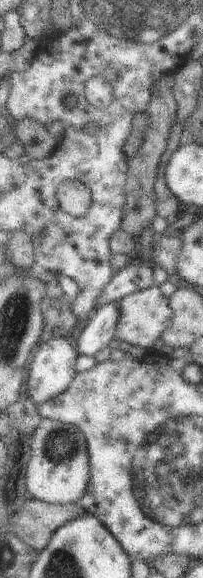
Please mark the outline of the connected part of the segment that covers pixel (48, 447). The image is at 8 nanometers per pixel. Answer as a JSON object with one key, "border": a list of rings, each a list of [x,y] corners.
{"border":[[[45,418],[33,438],[33,459],[27,472],[32,498],[59,505],[78,503],[86,496],[92,480],[91,450],[83,428],[60,419]]]}

